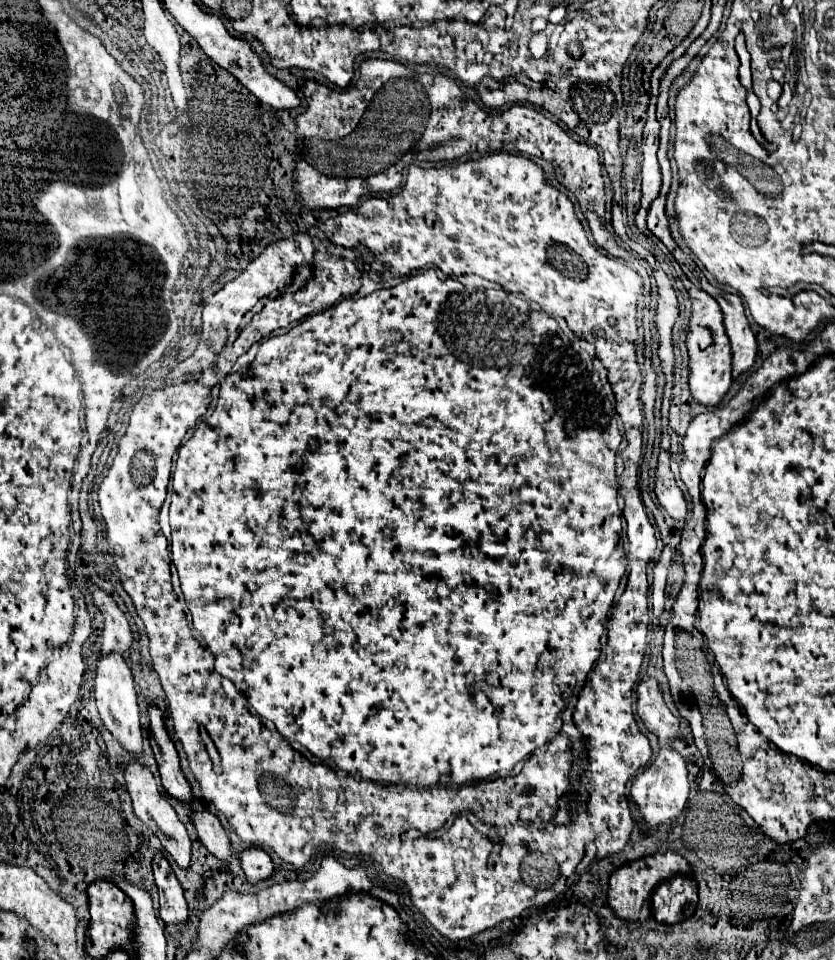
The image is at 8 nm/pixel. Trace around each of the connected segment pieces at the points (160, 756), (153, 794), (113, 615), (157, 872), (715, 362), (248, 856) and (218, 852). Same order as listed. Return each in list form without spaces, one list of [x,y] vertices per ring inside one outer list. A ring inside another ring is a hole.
[[[156,706],[150,708],[150,732],[154,736],[154,738],[150,738],[150,746],[152,746],[156,762],[158,762],[158,770],[160,770],[164,790],[172,798],[176,798],[178,802],[192,804],[194,796],[192,796],[190,782],[186,780],[186,776],[180,770],[178,752],[176,752],[166,728],[164,728],[162,712]]]
[[[132,762],[132,764],[128,764],[124,776],[126,776],[126,788],[128,788],[128,792],[130,792],[130,796],[132,796],[132,802],[134,802],[134,814],[136,814],[140,820],[144,820],[144,822],[146,822],[146,814],[148,814],[148,818],[150,818],[150,822],[152,822],[152,826],[154,826],[154,832],[156,832],[156,836],[158,836],[160,842],[162,842],[162,848],[174,858],[174,862],[178,864],[178,868],[186,870],[186,868],[190,866],[190,844],[192,844],[192,842],[190,842],[190,836],[188,836],[184,824],[178,820],[176,810],[174,810],[174,808],[170,806],[170,802],[158,792],[158,786],[156,786],[156,780],[154,780],[152,772],[150,772],[146,766],[142,766],[142,764],[138,764],[138,762]]]
[[[86,586],[88,592],[92,594],[96,606],[100,608],[100,612],[104,614],[104,632],[102,632],[102,652],[106,656],[110,654],[120,654],[120,656],[128,656],[134,636],[130,630],[130,624],[126,620],[126,616],[122,614],[122,610],[116,606],[116,602],[102,592],[96,586]]]
[[[158,852],[152,860],[152,870],[156,878],[156,886],[160,892],[160,918],[166,924],[186,924],[188,922],[188,904],[184,900],[184,892],[180,882],[176,880],[168,860]]]
[[[684,274],[680,278],[692,298],[692,320],[688,328],[688,340],[686,340],[686,346],[690,352],[690,392],[698,404],[718,406],[732,384],[732,376],[730,376],[732,352],[730,352],[728,336],[724,332],[722,310],[718,308],[718,302],[710,294],[696,288]]]
[[[250,848],[242,852],[242,870],[250,884],[258,884],[274,874],[274,864],[270,856],[260,848]]]
[[[196,812],[192,814],[192,820],[200,842],[208,848],[208,852],[214,854],[218,860],[228,862],[232,858],[232,846],[220,820],[210,812]]]

